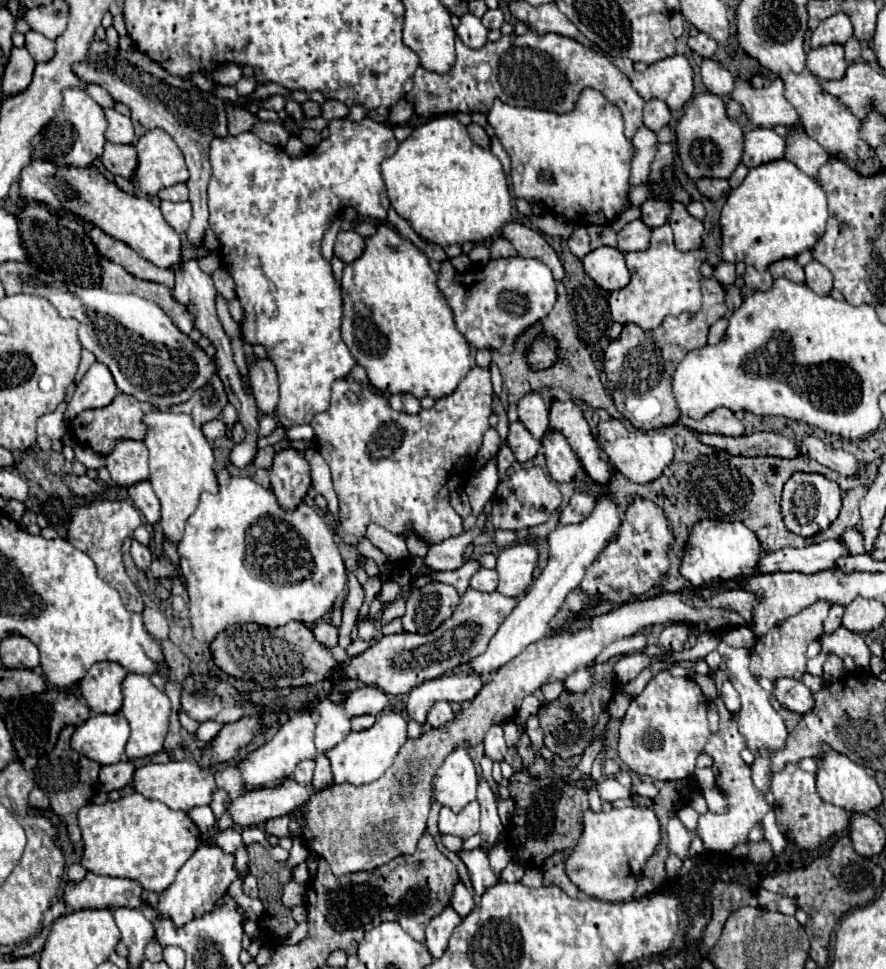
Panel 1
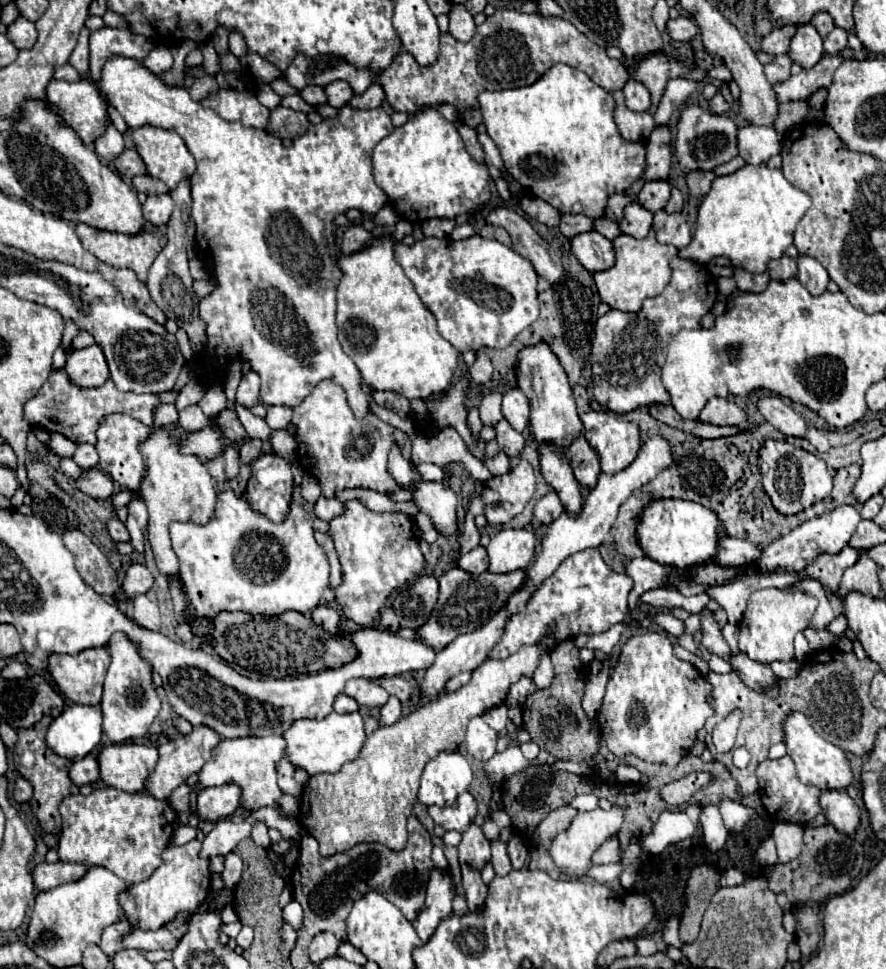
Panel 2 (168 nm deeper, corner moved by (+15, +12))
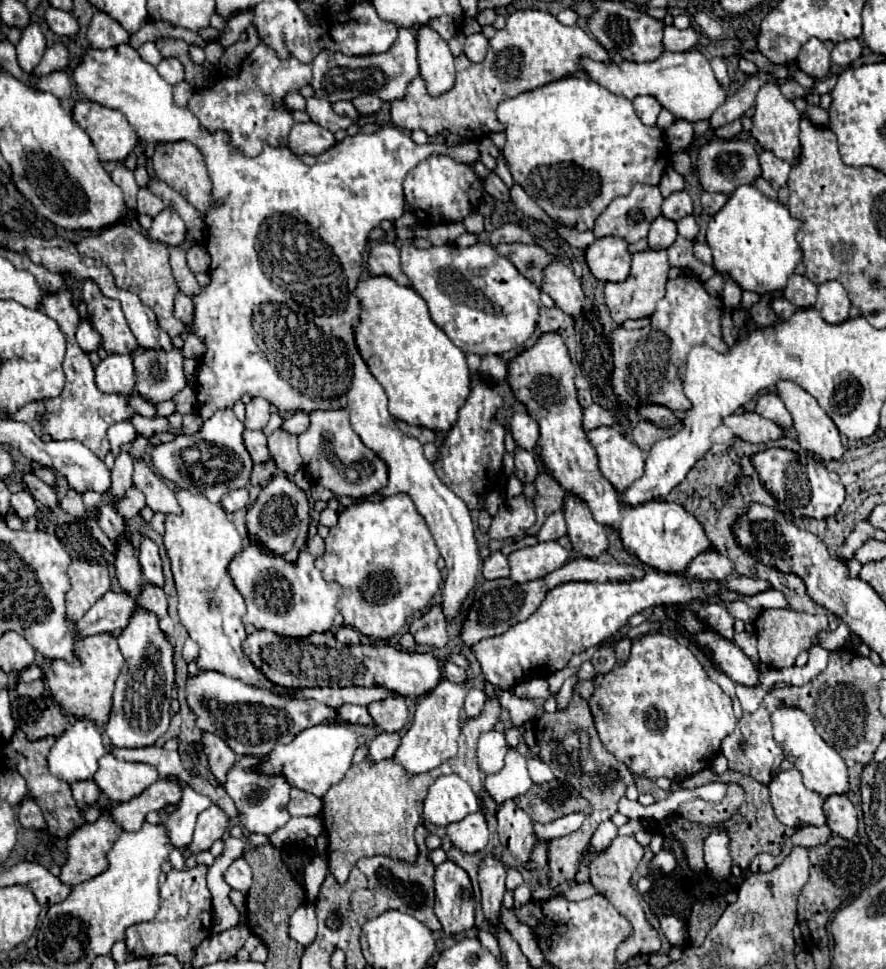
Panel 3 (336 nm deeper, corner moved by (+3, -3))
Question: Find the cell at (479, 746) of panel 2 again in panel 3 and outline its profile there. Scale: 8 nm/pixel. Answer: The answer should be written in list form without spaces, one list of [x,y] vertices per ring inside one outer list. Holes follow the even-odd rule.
[[[489,730],[481,734],[479,746],[477,746],[477,758],[479,758],[479,768],[485,774],[495,774],[503,768],[503,760],[507,754],[509,746],[505,742],[505,736],[499,734],[497,730]]]

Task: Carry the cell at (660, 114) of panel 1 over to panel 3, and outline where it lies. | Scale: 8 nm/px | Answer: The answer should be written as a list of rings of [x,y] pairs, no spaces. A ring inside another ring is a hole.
[[[637,96],[633,100],[633,106],[635,106],[635,112],[637,112],[637,116],[641,118],[643,124],[655,126],[657,116],[661,112],[661,104],[653,96]]]

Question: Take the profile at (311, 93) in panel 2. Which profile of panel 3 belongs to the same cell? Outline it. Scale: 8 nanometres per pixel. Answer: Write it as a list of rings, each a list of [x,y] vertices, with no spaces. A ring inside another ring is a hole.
[[[335,102],[335,104],[331,104],[331,108],[333,108],[333,112],[337,112],[339,116],[349,116],[349,118],[357,118],[359,116],[359,112],[353,108],[353,104],[351,102]]]

